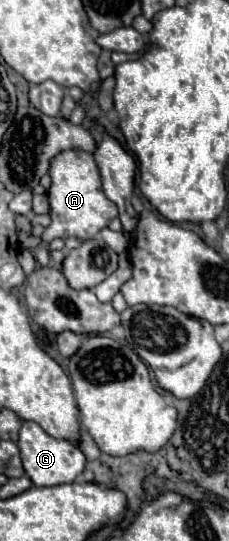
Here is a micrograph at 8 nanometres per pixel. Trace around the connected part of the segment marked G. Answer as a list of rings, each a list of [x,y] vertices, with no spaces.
[[[22,422],[18,448],[20,448],[24,470],[26,470],[28,478],[34,482],[34,486],[56,486],[56,484],[74,482],[84,470],[86,458],[84,458],[82,450],[78,448],[78,444],[74,444],[70,440],[52,438],[36,422]]]

